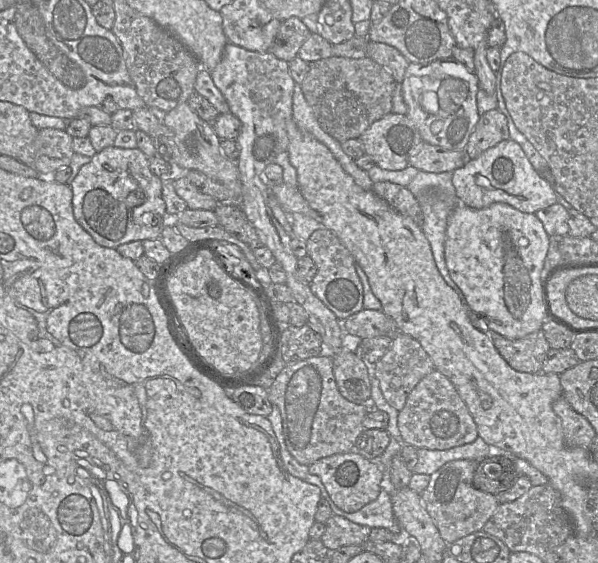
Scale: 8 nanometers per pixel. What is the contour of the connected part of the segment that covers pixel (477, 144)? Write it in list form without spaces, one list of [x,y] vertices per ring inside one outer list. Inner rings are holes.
[[[499,109],[480,115],[466,146],[467,159],[474,159],[487,149],[509,139],[507,119]]]

